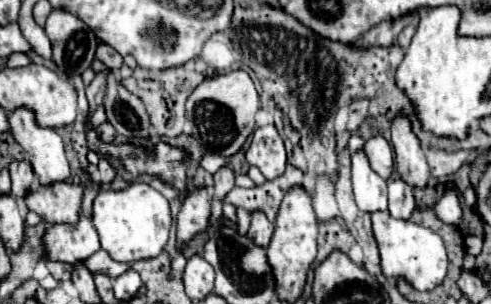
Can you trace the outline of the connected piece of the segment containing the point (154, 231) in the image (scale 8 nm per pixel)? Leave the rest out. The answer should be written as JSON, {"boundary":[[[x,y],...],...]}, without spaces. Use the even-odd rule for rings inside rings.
{"boundary":[[[141,181],[131,183],[127,189],[121,191],[101,189],[93,201],[93,223],[99,231],[101,247],[111,253],[113,261],[129,263],[157,257],[169,239],[169,201],[159,191]],[[131,239],[135,239],[135,243],[131,243]]]}

